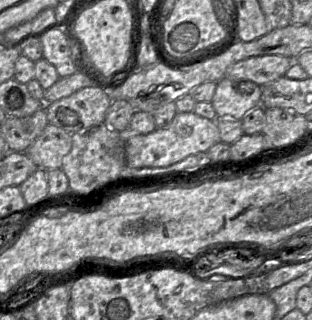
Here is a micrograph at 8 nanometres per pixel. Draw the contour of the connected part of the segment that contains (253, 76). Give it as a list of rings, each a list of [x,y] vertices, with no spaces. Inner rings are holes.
[[[282,55],[252,56],[230,66],[225,77],[262,86],[284,76],[295,59]]]

